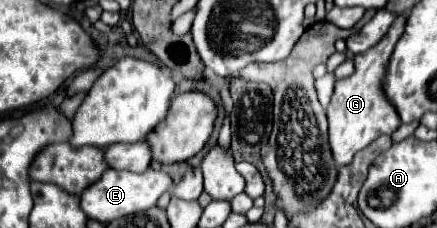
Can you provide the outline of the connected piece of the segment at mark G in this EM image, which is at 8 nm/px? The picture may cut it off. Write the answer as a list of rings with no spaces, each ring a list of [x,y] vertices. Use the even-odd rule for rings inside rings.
[[[404,16],[396,18],[396,22],[390,26],[388,34],[374,46],[372,50],[366,50],[364,54],[354,56],[354,74],[342,80],[336,80],[336,88],[332,94],[332,100],[326,108],[326,116],[330,122],[328,128],[328,144],[332,150],[332,158],[336,166],[348,166],[356,152],[364,150],[368,144],[372,144],[382,134],[392,134],[402,124],[396,110],[390,106],[382,92],[382,78],[386,74],[388,58],[394,50],[394,44],[402,36],[404,30]]]

